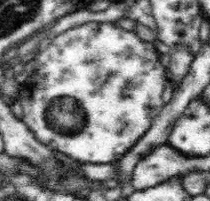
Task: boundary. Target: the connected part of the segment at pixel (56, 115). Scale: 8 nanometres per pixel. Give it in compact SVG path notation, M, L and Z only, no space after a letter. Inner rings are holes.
M88 22L83 25L75 26L73 29L63 31L51 43L47 43L47 47L37 55L37 67L35 67L33 75L24 83L25 93L29 95L27 99L16 99L16 102L21 103L23 108L22 123L35 134L35 137L43 142L52 150L59 151L67 157L71 157L75 161L81 163L111 163L118 160L127 150L135 145L135 142L151 127L153 119L161 113L164 107L163 92L165 91L165 83L169 81L166 77L166 69L160 63L161 55L154 47L153 43L145 42L140 39L134 31L126 30L111 22Z

